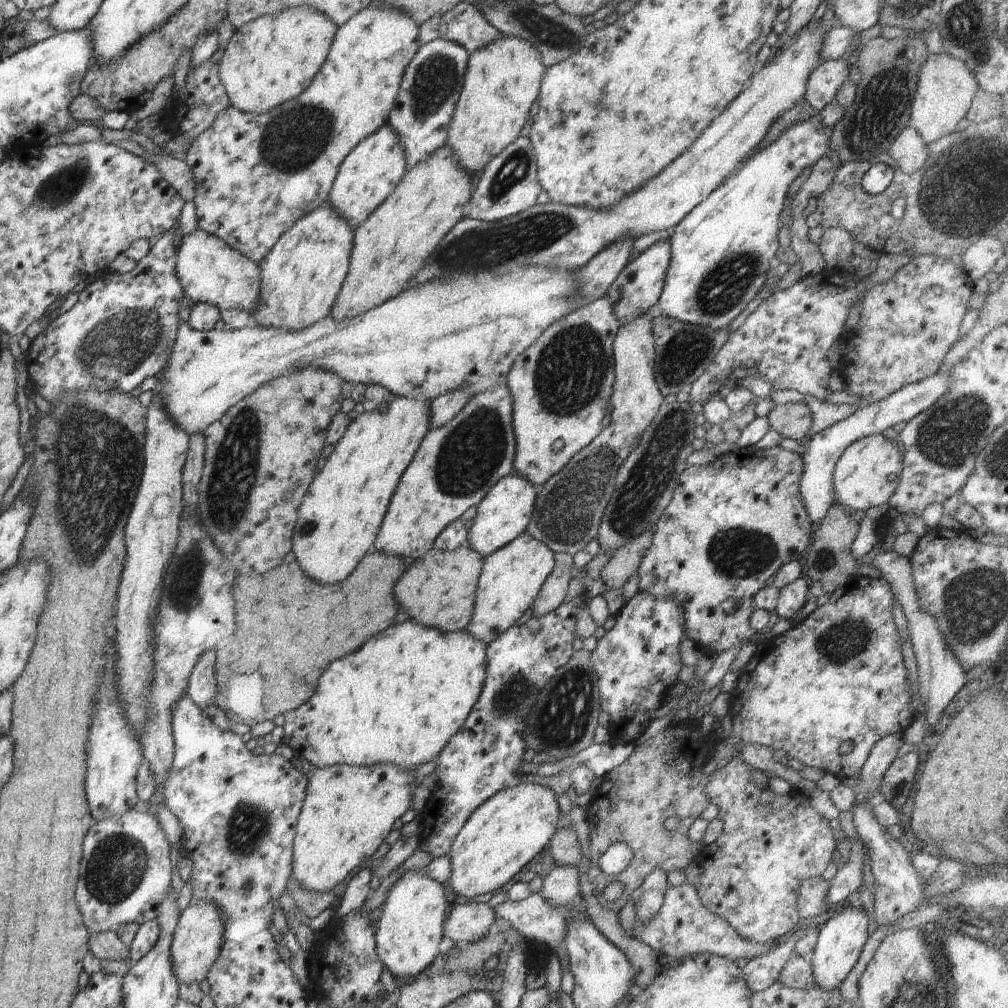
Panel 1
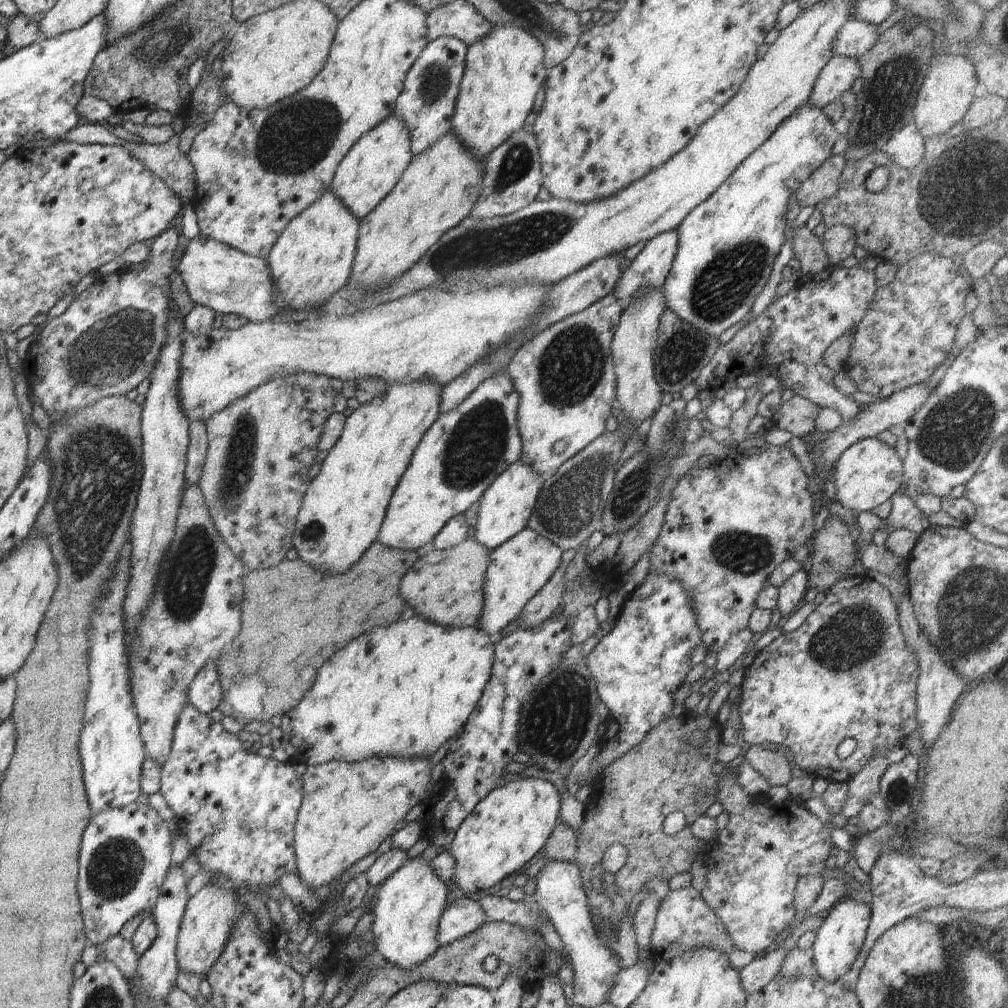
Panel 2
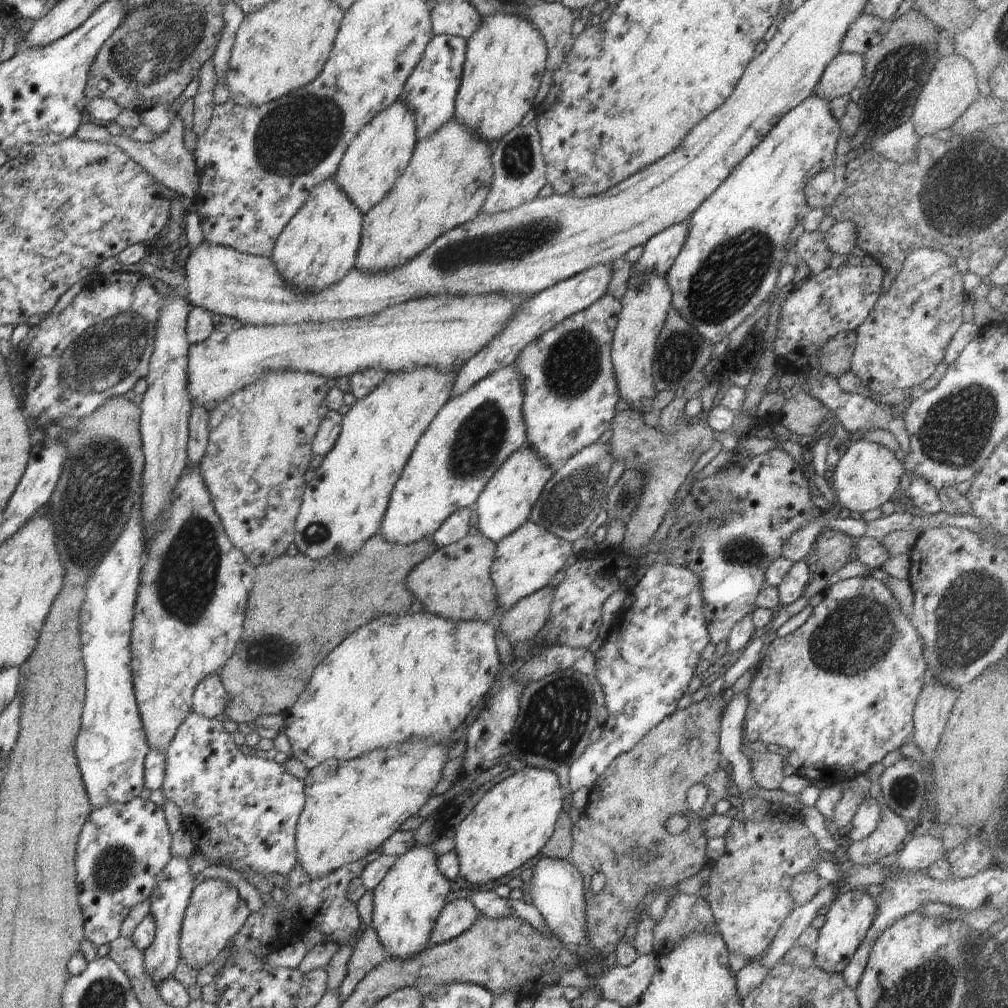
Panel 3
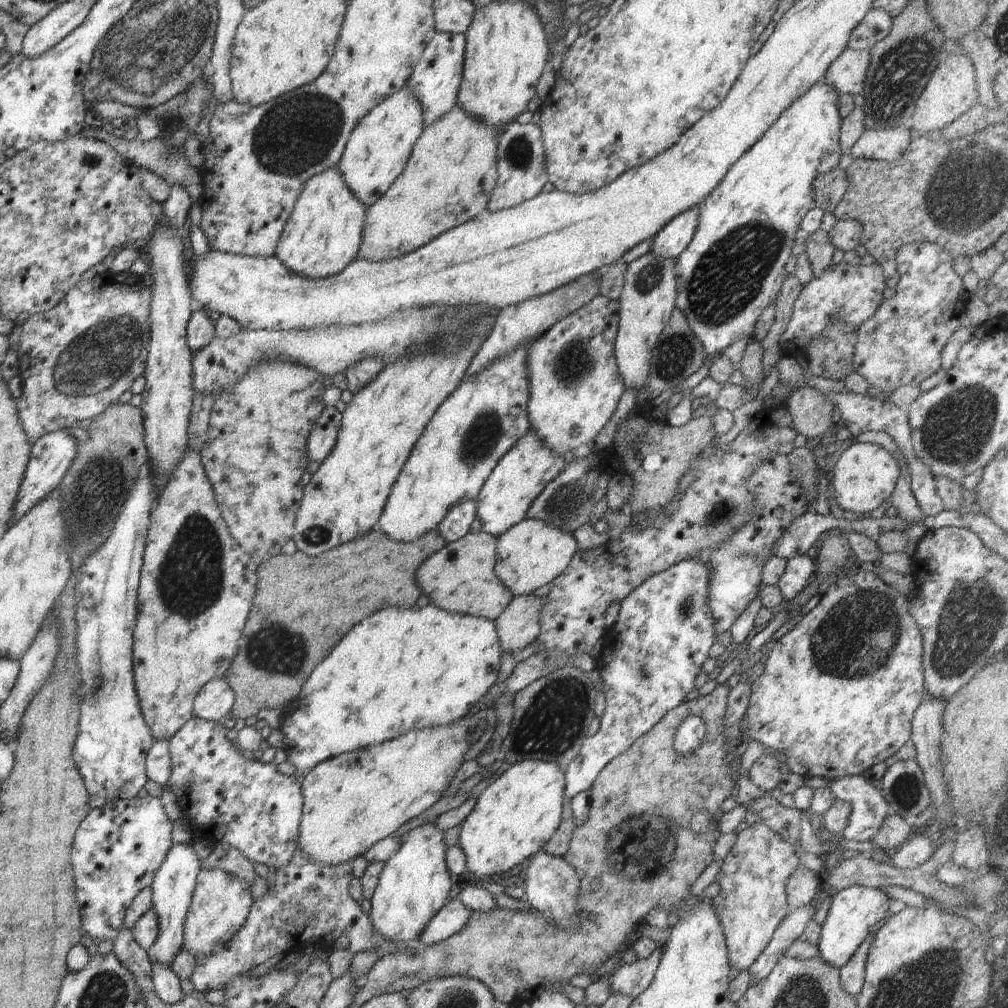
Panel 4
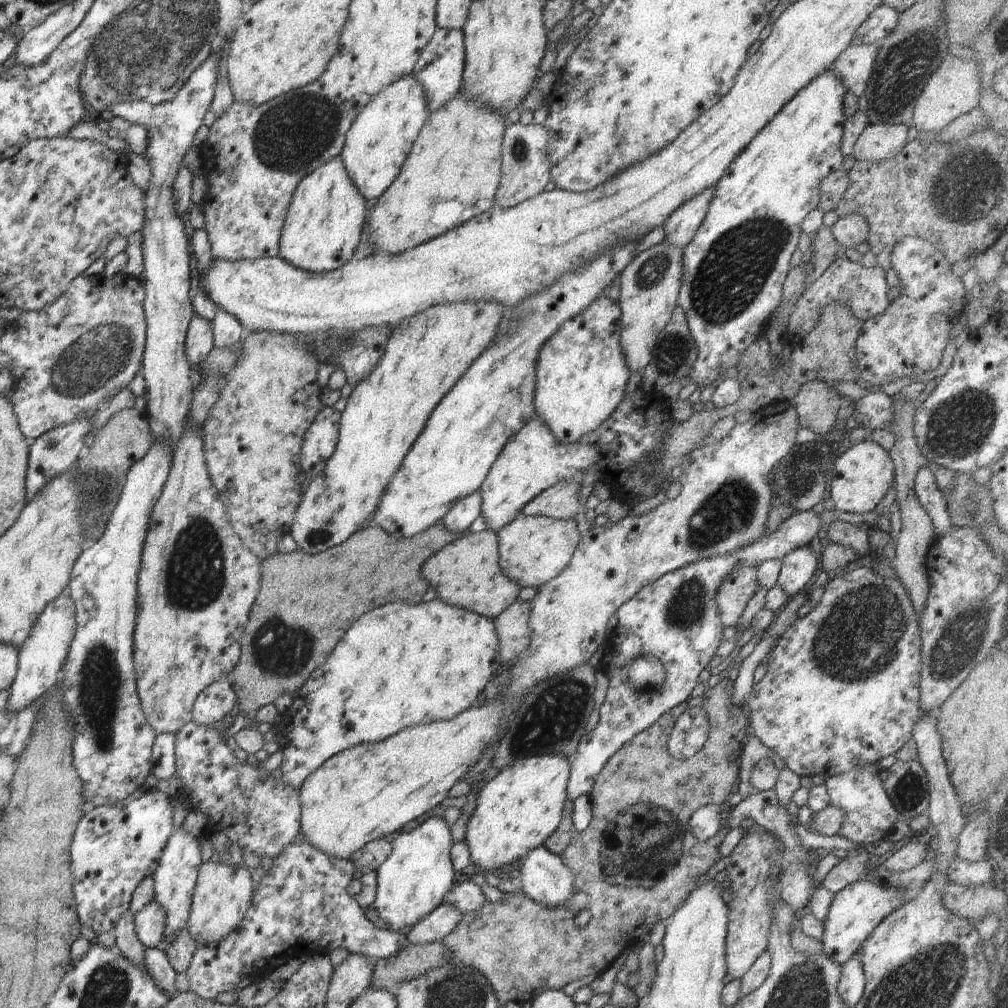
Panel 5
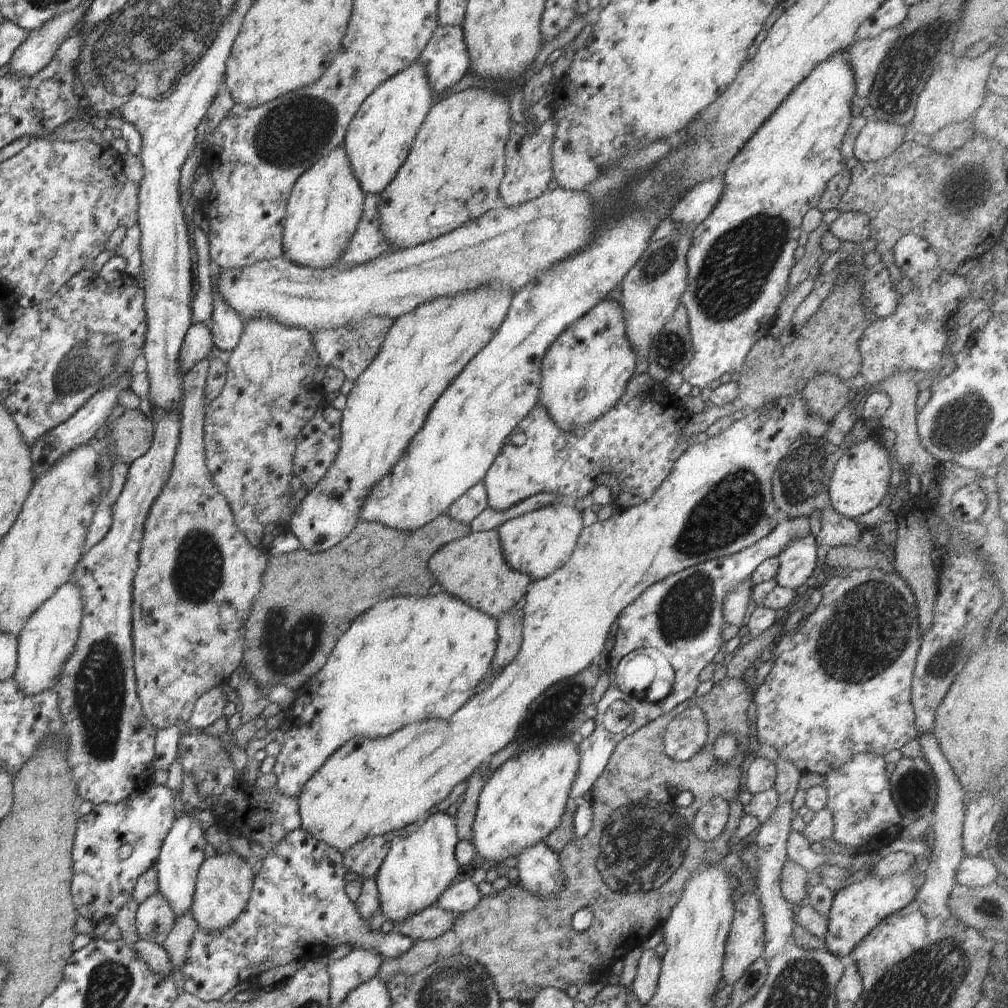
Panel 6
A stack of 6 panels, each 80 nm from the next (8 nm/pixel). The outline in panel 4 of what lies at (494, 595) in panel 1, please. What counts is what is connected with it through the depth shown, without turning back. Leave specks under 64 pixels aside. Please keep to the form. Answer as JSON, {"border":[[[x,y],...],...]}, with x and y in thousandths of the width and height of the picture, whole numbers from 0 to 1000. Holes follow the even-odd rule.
{"border":[[[521,514],[493,533],[492,571],[508,587],[508,592],[526,590],[549,577],[567,557],[573,547],[568,530],[563,530],[538,516]]]}

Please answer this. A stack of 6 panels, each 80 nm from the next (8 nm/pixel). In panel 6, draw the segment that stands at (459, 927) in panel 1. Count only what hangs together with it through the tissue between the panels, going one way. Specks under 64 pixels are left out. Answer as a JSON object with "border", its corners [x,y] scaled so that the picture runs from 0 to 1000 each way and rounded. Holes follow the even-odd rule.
{"border":[[[429,899],[405,910],[398,916],[385,916],[384,920],[408,931],[410,934],[431,933],[442,927],[451,916],[451,909],[439,901]]]}

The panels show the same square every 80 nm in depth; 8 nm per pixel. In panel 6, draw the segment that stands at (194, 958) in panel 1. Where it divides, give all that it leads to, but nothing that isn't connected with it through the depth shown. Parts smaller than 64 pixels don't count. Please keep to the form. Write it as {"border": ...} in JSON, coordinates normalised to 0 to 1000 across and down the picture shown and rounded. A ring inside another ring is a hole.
{"border":[[[232,845],[203,851],[195,867],[188,903],[195,921],[203,926],[215,925],[215,927],[226,921],[244,901],[249,890],[252,870],[247,855]]]}

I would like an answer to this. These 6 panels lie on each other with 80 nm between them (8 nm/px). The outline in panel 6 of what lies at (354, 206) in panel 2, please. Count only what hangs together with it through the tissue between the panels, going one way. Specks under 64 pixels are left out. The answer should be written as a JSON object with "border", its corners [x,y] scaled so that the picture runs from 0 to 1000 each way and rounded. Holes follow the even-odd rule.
{"border":[[[414,61],[375,84],[345,124],[342,152],[361,192],[377,193],[401,163],[431,99],[421,66]]]}

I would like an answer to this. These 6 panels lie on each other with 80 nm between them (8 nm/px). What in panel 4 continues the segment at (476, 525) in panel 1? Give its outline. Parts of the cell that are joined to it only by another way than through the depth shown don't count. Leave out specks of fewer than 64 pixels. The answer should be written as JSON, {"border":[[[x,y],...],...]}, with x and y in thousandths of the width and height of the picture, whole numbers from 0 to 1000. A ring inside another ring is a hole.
{"border":[[[526,427],[498,452],[492,460],[480,483],[472,492],[472,513],[478,520],[478,527],[488,532],[500,530],[504,524],[521,516],[521,509],[540,484],[552,476],[552,472],[573,454],[568,447],[552,450],[540,442],[539,438]]]}

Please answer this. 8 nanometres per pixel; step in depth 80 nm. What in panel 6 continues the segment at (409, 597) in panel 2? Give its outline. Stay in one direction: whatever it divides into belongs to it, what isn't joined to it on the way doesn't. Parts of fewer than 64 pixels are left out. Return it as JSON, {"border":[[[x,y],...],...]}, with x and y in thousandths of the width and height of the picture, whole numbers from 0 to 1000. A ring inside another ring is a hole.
{"border":[[[493,525],[467,528],[461,533],[441,540],[428,552],[424,563],[440,588],[455,593],[464,601],[489,612],[510,604],[528,579],[524,570],[504,562],[497,547]]]}

